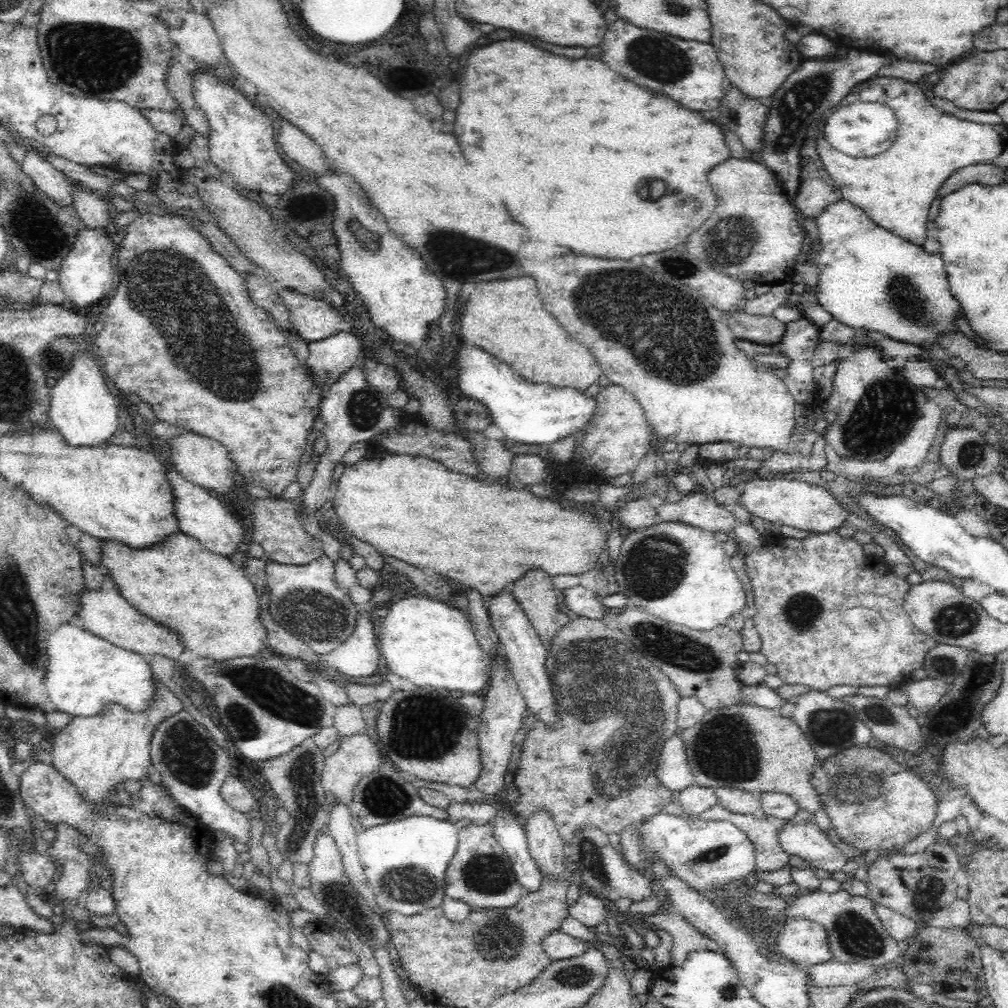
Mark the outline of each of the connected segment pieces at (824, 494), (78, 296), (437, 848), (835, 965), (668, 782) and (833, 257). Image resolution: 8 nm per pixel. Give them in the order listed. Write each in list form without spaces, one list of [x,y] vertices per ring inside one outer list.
[[[784,478],[772,479],[752,479],[746,480],[742,490],[739,491],[738,501],[746,511],[752,514],[752,519],[758,517],[764,521],[771,522],[777,526],[790,526],[798,530],[807,530],[814,533],[830,533],[838,527],[843,526],[848,516],[847,511],[843,510],[840,502],[836,501],[834,495],[824,489],[824,487],[808,484],[802,479],[787,480]]]
[[[108,227],[102,228],[80,228],[74,234],[73,246],[64,256],[58,268],[58,281],[68,300],[72,300],[76,306],[86,308],[94,302],[98,302],[108,294],[114,280],[114,268],[112,258],[116,254],[116,244],[111,238]]]
[[[408,817],[394,822],[365,828],[357,833],[358,855],[362,862],[368,887],[378,905],[384,910],[413,916],[426,909],[436,909],[445,898],[444,874],[458,846],[458,832],[454,823],[432,817]]]
[[[830,960],[822,964],[809,967],[810,981],[818,988],[847,987],[859,985],[872,977],[875,966],[864,963],[848,963]]]
[[[679,734],[672,735],[664,742],[655,775],[671,792],[696,785],[696,779],[688,766],[684,743]]]
[[[846,199],[830,203],[815,220],[821,249],[814,260],[819,276],[812,291],[834,319],[920,348],[930,348],[946,332],[956,332],[954,318],[960,318],[960,310],[948,294],[940,252],[926,252],[881,228]]]

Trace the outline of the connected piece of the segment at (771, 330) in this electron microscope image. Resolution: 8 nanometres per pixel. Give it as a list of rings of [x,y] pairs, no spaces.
[[[742,311],[730,313],[728,326],[735,338],[764,345],[780,342],[785,333],[785,323],[772,315],[756,316]]]

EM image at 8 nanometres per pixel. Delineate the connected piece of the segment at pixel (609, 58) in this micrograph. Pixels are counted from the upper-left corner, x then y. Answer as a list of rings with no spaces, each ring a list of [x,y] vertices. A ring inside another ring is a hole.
[[[623,18],[610,24],[602,44],[602,60],[616,70],[618,74],[626,74],[638,86],[664,92],[672,100],[680,102],[690,110],[716,110],[729,84],[724,67],[717,57],[712,43],[682,40],[664,33],[634,26]]]

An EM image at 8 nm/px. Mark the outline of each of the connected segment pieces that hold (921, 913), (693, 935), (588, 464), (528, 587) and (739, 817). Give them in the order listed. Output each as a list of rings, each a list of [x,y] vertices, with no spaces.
[[[944,841],[933,843],[924,852],[910,856],[903,852],[881,855],[876,862],[867,865],[870,881],[867,898],[922,926],[932,919],[934,913],[957,900],[959,886],[955,876],[962,869],[957,849]]]
[[[661,908],[655,913],[636,913],[638,926],[643,930],[664,930],[671,935],[670,962],[672,966],[681,965],[688,952],[710,950],[712,940],[704,934],[698,933],[680,913],[666,911]]]
[[[606,385],[596,396],[597,410],[589,421],[584,439],[575,445],[573,456],[566,463],[558,463],[550,453],[549,446],[520,445],[508,440],[500,441],[512,456],[538,456],[548,465],[548,474],[552,480],[566,481],[567,484],[595,481],[598,484],[606,482],[622,474],[630,474],[636,470],[642,458],[648,454],[653,440],[653,431],[646,421],[644,410],[622,386]]]
[[[539,568],[535,569],[536,572],[532,570],[526,570],[516,578],[511,592],[538,636],[548,645],[552,636],[571,620],[558,610],[559,600],[549,574],[540,572]]]
[[[730,812],[728,821],[744,830],[755,850],[755,870],[773,872],[789,867],[789,855],[778,843],[778,822],[764,814]]]

